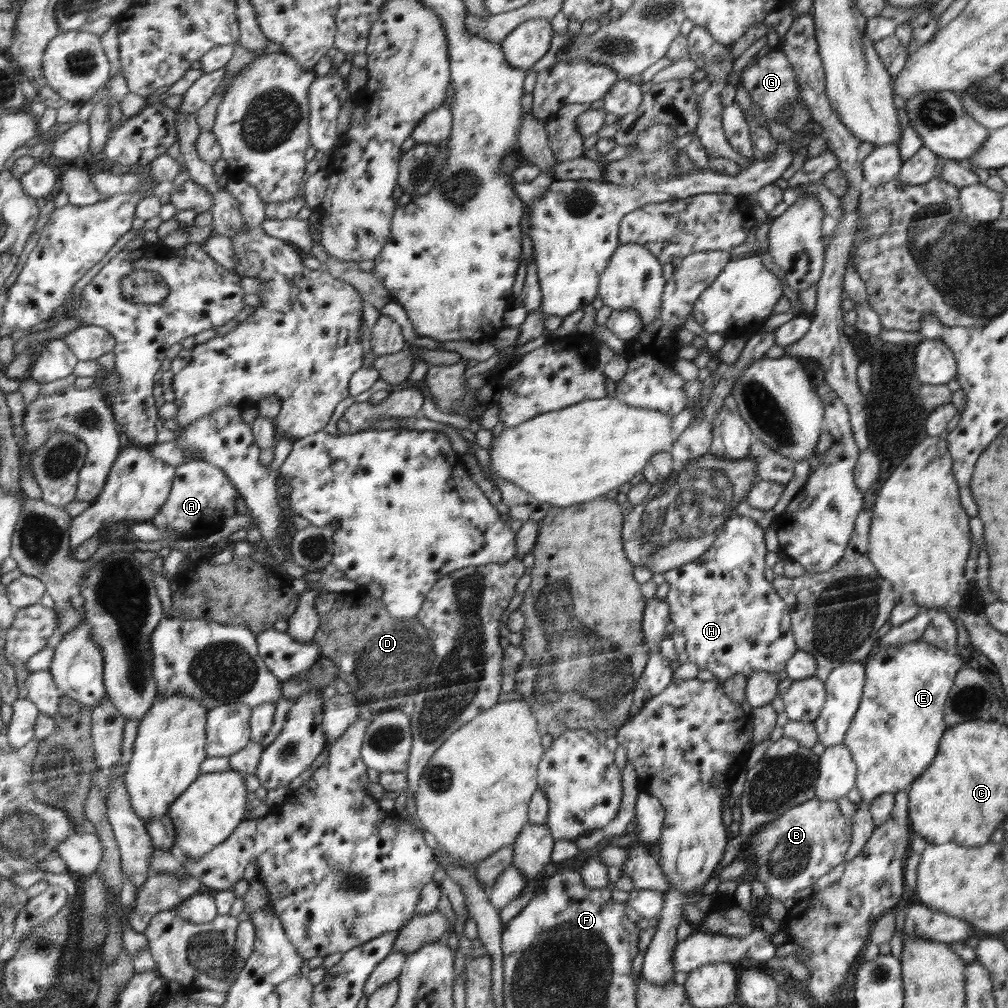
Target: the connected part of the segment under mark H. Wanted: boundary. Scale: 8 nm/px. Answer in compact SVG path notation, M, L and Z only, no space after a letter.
M730 517L717 533L714 543L696 561L688 562L676 569L664 572L670 585L668 597L669 620L686 638L685 651L688 661L695 662L700 669L710 670L722 682L730 676L756 675L757 671L779 673L785 670L792 655L799 650L795 634L790 630L788 605L779 596L775 586L764 578L764 530L750 518Z

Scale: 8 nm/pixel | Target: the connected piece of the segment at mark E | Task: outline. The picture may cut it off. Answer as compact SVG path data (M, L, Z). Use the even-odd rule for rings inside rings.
M919 639L890 648L878 648L872 658L863 663L868 664L864 704L859 704L856 724L852 724L852 732L847 732L843 742L859 766L856 788L862 794L862 801L851 817L852 840L846 851L847 862L860 855L877 827L868 811L870 802L886 792L908 791L912 782L934 760L940 738L948 728L944 723L943 710L948 691L962 666L962 658Z

